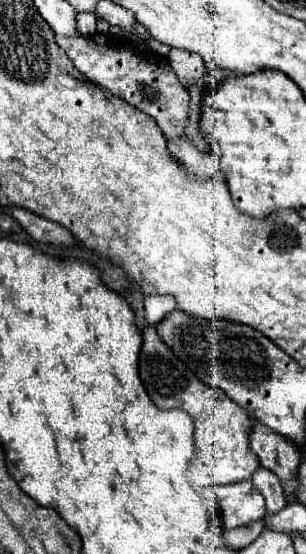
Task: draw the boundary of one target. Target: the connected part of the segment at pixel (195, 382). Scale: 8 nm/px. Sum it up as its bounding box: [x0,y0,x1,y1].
[139,326,261,486]

